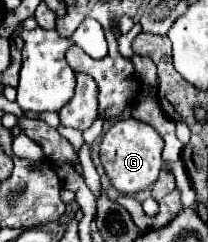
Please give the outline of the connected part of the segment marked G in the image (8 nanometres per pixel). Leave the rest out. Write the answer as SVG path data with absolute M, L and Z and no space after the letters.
M122 119L116 121L104 135L102 145L100 145L100 161L104 165L106 175L110 177L112 185L120 191L120 193L136 193L142 189L148 189L160 175L164 161L162 161L162 147L164 141L162 137L156 133L156 129L152 129L150 125L136 121L136 119Z

